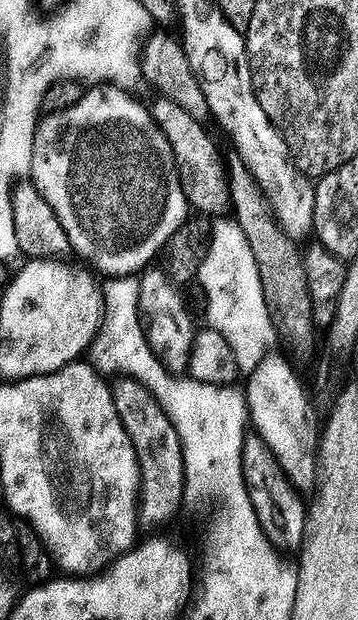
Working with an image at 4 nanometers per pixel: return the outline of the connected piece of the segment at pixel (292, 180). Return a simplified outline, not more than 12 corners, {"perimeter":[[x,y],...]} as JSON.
{"perimeter":[[208,98],[285,235],[304,244],[318,205],[287,140],[253,98]]}

